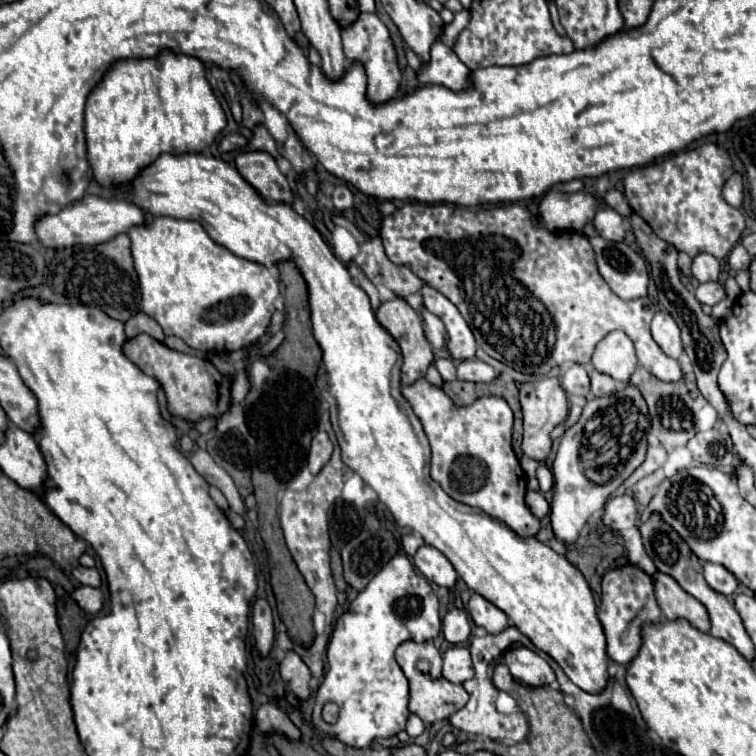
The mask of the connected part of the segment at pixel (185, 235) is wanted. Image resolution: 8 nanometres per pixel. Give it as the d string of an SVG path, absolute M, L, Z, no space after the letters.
M151 215L143 225L131 227L127 235L131 239L131 255L139 277L143 313L155 319L165 335L175 335L199 351L223 353L239 351L263 337L275 311L273 301L279 297L279 281L269 267L237 257L229 249L217 245L197 221Z

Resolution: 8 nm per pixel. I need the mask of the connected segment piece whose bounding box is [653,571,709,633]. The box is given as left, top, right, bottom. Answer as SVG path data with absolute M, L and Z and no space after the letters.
M657 571L653 575L653 585L655 585L655 599L667 619L683 617L699 631L705 633L709 631L707 609L697 599L691 599L691 595L687 595L679 587L679 583L675 583L675 579Z

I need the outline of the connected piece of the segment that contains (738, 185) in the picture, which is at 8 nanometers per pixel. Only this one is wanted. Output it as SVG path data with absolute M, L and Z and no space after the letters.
M731 175L723 187L723 199L733 205L733 207L741 207L743 203L743 181L741 175Z

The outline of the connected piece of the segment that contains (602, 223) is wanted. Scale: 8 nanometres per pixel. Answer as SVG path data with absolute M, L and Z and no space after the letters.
M613 209L597 211L597 215L593 219L593 225L599 231L599 235L609 239L609 241L621 241L625 237L625 221Z

